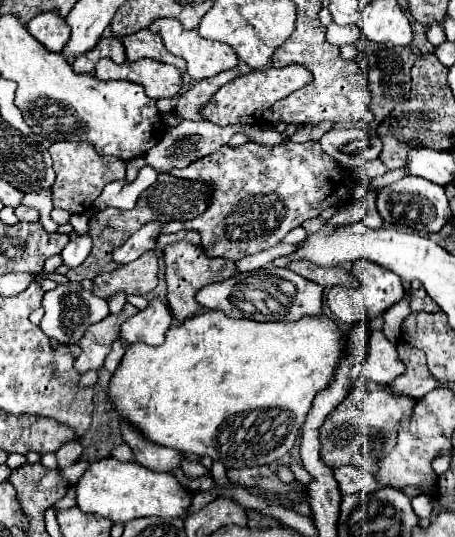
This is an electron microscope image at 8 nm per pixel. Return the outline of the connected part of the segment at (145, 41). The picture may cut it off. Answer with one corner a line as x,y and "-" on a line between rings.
140,30
130,36
124,36
122,42
126,48
128,62
136,62
140,58
152,58
152,60
176,66
182,74
186,72
186,62
182,58
176,58
174,54
170,54
166,50
166,46
162,44
162,38
158,34
152,34
150,30

